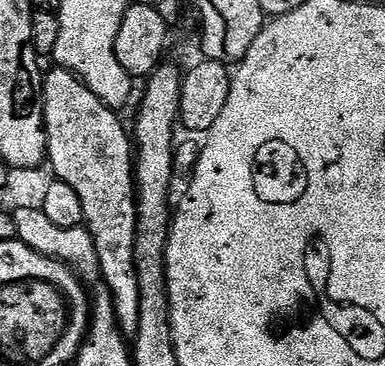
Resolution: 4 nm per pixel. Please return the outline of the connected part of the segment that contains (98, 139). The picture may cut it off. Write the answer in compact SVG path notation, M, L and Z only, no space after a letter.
M58 65L52 66L52 71L46 72L43 81L43 128L47 131L47 157L46 162L51 163L51 171L56 180L65 185L70 185L77 192L77 198L81 200L81 209L83 210L83 222L89 234L93 237L93 245L97 249L97 259L99 261L99 271L101 274L102 286L107 288L111 294L113 301L113 313L117 313L117 325L121 329L121 333L128 337L134 337L137 333L137 324L141 322L141 285L137 285L137 265L133 257L133 245L137 241L137 192L135 189L135 169L133 166L133 139L123 128L123 123L118 119L116 112L103 104L101 97L97 97L97 93L93 93L82 83L78 77Z

